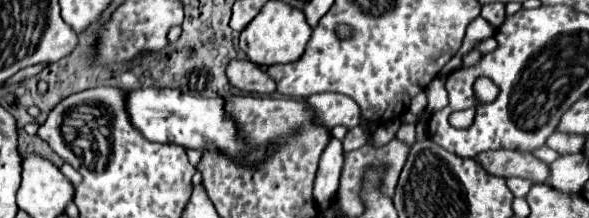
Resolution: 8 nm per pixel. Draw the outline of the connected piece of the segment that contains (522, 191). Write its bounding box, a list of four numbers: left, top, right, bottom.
[507,178,533,198]

